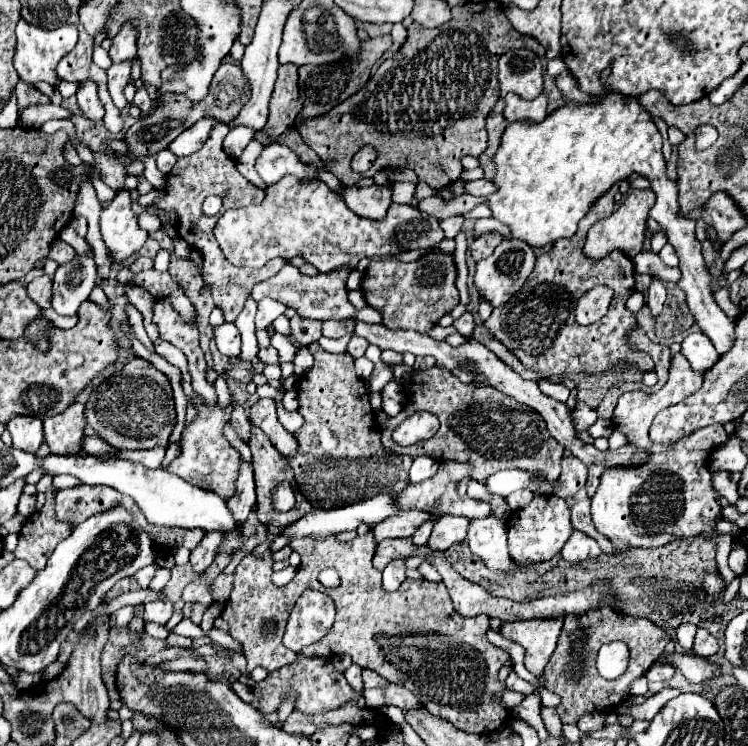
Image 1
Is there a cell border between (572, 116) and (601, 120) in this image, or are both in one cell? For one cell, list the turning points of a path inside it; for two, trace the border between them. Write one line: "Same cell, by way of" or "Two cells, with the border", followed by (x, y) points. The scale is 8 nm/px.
Same cell, by way of (586, 120)

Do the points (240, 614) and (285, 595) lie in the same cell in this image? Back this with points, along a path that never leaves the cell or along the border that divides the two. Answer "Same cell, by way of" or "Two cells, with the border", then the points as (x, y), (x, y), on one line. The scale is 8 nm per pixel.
Same cell, by way of (262, 603)

